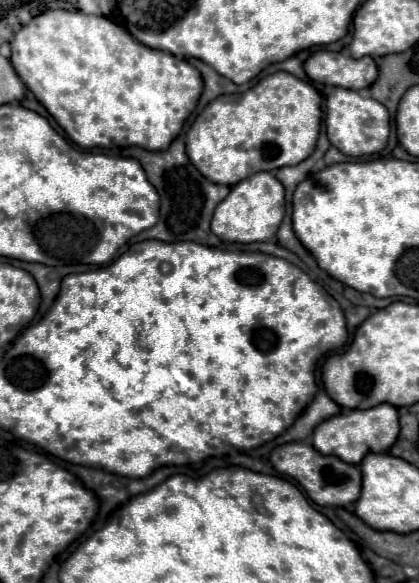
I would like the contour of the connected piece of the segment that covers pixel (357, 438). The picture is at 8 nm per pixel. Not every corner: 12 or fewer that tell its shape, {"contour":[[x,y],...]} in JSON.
{"contour":[[390,404],[320,422],[312,444],[348,464],[388,452],[400,434]]}

